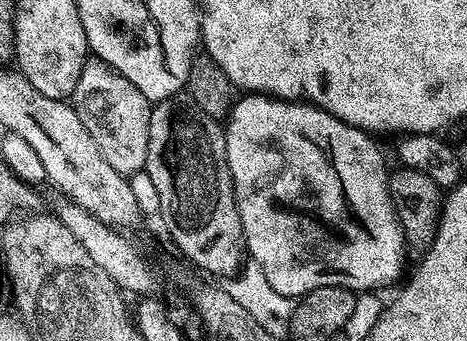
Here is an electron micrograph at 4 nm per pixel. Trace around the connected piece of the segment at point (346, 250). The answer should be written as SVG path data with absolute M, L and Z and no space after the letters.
M252 93L242 96L242 99L239 97L233 103L229 117L224 122L224 129L234 199L240 212L242 235L246 241L245 253L262 269L264 276L268 276L268 284L272 284L276 292L295 300L301 298L303 294L325 286L339 286L355 292L378 292L382 290L381 286L386 286L401 276L402 265L405 264L406 252L408 253L406 234L402 230L401 220L390 198L390 179L388 170L385 170L386 162L382 159L377 144L374 143L377 141L372 140L371 135L365 130L358 130L352 124L340 120L340 115L329 110L329 107L322 106L313 95L281 95L272 98L265 94Z

